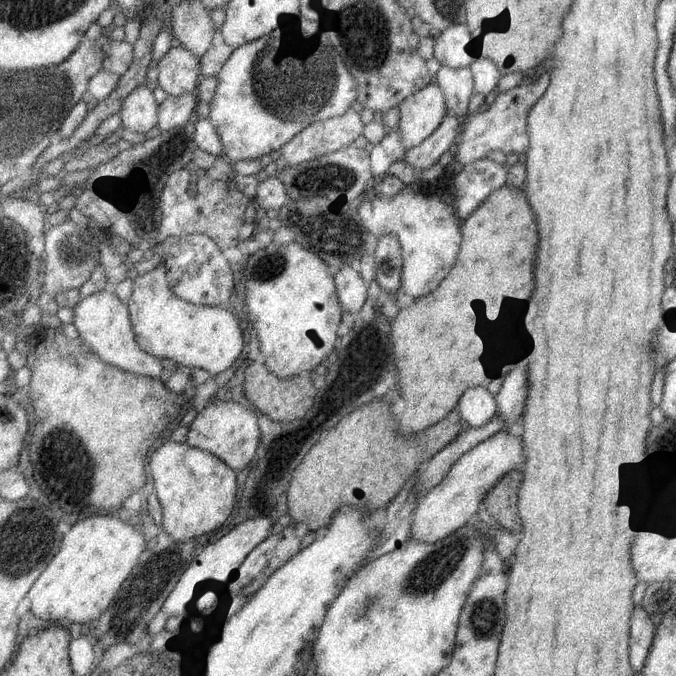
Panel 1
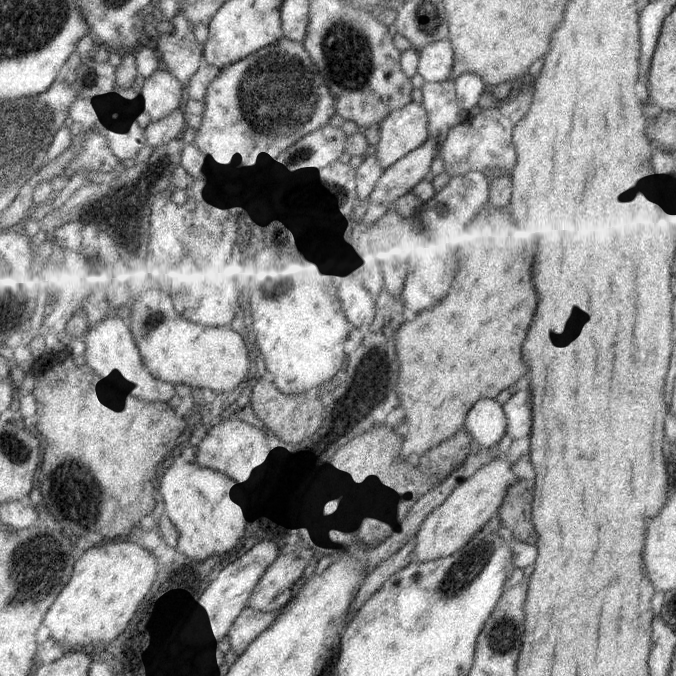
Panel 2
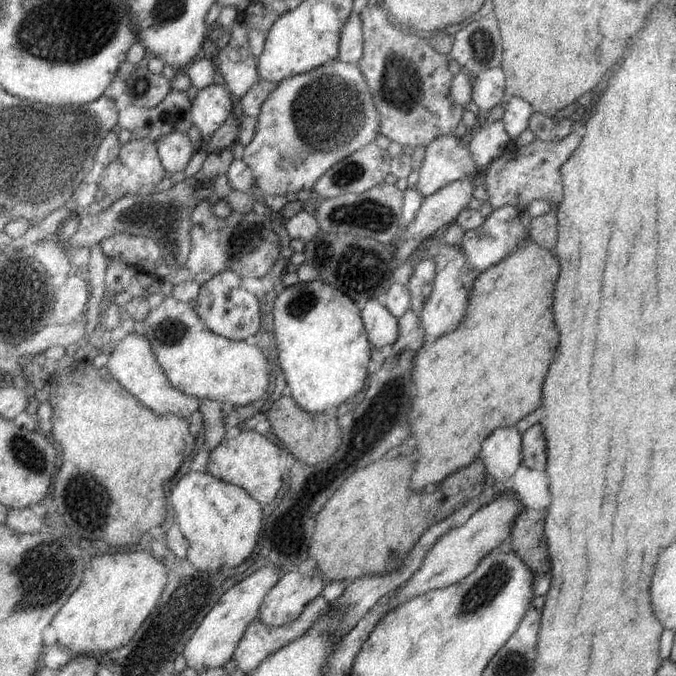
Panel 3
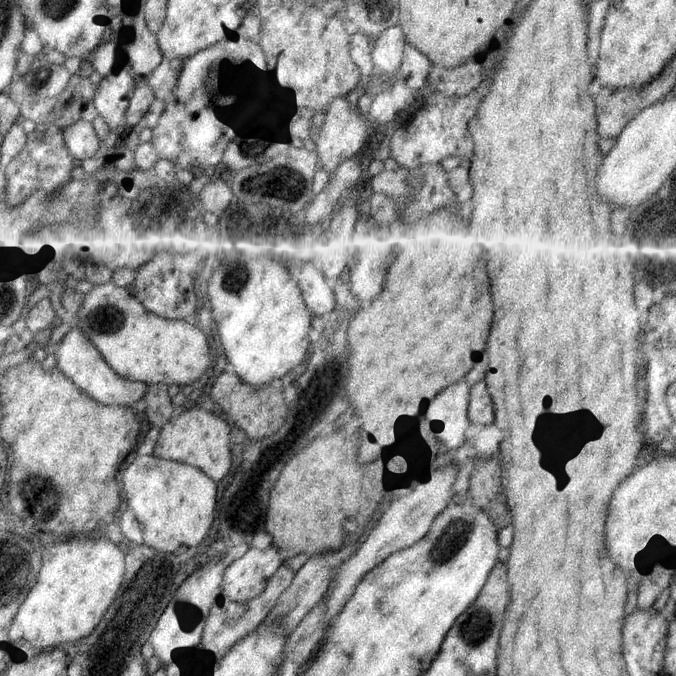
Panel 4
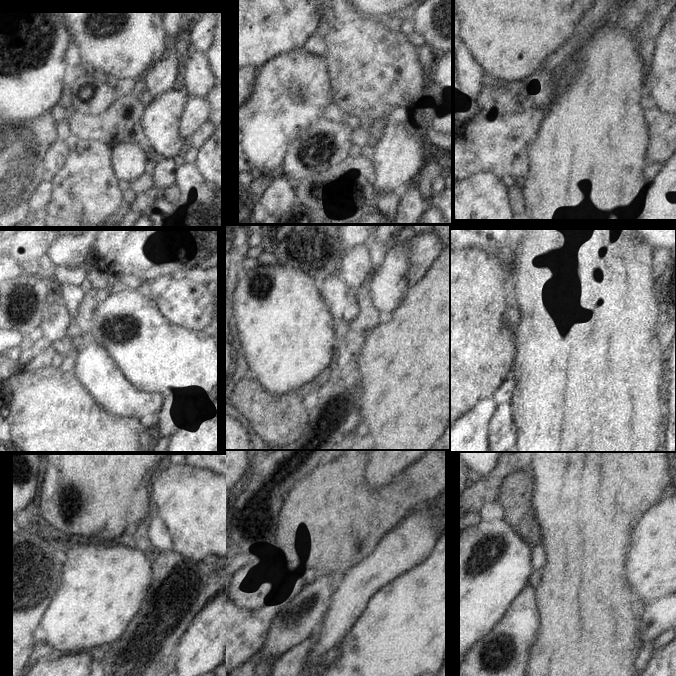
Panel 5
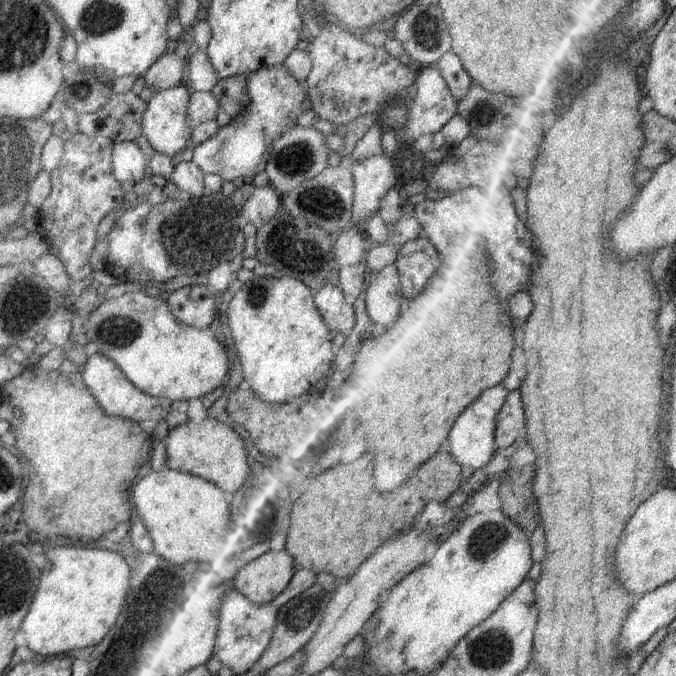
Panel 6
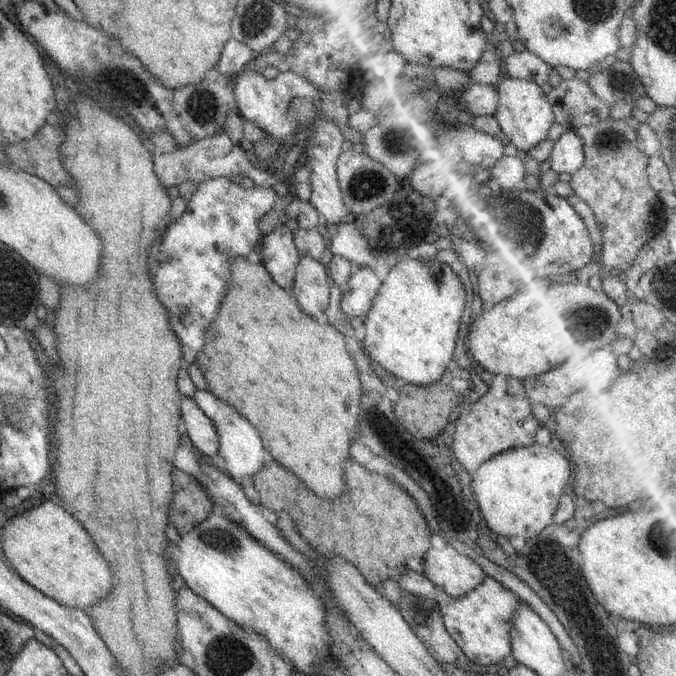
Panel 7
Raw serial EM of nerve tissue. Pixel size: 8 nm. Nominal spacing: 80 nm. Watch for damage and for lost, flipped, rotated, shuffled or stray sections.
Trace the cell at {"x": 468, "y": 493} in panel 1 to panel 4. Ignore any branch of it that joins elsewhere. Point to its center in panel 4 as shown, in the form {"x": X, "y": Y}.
{"x": 409, "y": 517}

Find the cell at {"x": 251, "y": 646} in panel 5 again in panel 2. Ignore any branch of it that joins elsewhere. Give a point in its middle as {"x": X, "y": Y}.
{"x": 251, "y": 624}

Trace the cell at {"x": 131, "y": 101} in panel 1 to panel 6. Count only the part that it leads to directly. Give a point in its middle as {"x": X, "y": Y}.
{"x": 130, "y": 162}

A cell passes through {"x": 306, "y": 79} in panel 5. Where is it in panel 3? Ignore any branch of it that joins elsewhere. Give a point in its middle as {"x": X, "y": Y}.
{"x": 313, "y": 121}

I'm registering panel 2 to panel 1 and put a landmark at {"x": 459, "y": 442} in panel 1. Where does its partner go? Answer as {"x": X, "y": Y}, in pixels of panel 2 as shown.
{"x": 473, "y": 455}

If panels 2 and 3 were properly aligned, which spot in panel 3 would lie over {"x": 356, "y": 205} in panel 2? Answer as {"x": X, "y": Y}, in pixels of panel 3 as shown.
{"x": 402, "y": 227}

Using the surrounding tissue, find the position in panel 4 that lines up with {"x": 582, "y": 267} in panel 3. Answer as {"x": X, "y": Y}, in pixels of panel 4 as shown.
{"x": 498, "y": 215}

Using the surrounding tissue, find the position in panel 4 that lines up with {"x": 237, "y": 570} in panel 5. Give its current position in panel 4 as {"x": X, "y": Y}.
{"x": 227, "y": 563}

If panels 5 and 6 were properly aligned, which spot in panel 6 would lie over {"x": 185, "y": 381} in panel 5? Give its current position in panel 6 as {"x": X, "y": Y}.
{"x": 189, "y": 383}

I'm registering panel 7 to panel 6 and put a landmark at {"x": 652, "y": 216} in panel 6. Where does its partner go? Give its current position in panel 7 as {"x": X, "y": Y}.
{"x": 47, "y": 227}

